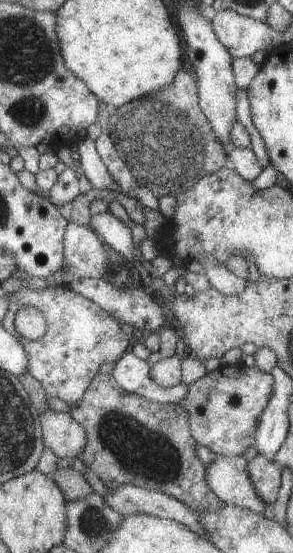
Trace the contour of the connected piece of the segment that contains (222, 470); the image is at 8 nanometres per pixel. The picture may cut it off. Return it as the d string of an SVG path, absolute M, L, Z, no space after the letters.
M215 456L205 467L205 480L211 492L224 504L245 508L255 514L265 511L266 504L251 486L243 456Z

